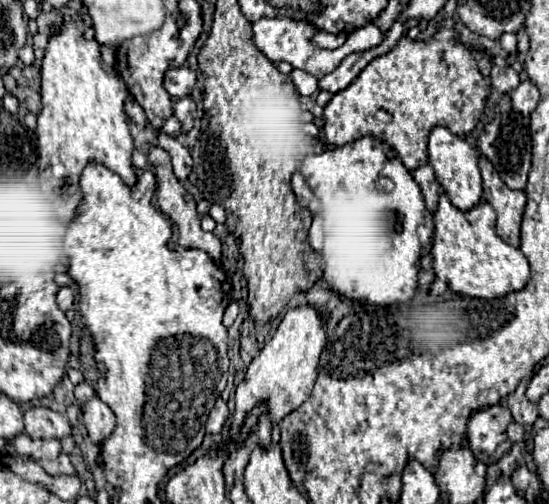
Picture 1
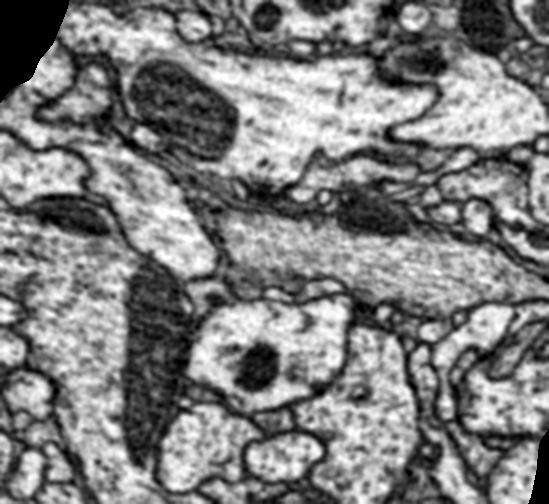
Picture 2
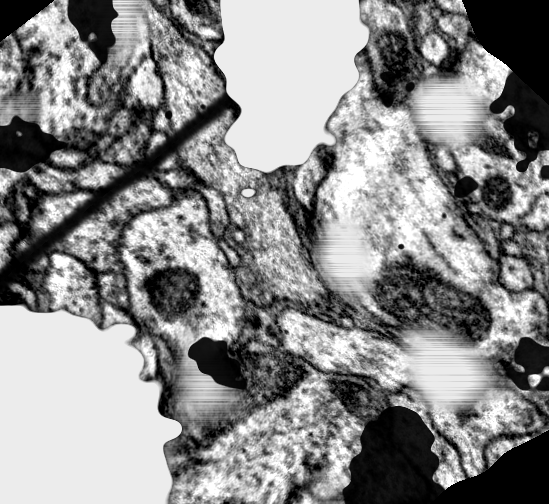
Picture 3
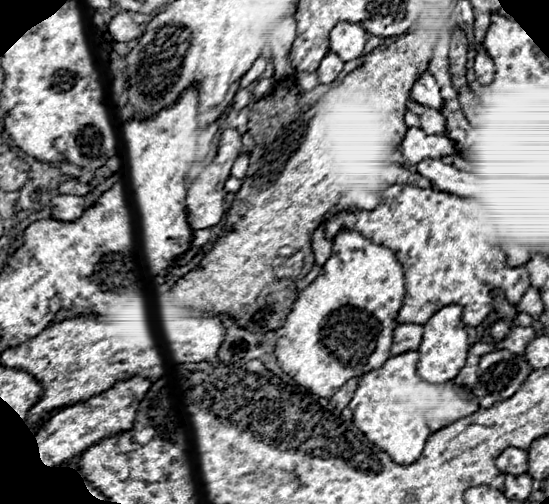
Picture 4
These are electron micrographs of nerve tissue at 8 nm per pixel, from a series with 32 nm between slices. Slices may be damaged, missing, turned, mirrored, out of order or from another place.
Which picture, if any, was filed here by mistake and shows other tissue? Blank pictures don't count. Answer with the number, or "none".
none

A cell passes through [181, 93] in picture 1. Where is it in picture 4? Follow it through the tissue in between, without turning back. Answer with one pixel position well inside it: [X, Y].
[348, 40]

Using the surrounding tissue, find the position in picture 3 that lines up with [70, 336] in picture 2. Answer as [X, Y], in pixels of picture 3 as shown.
[257, 467]

